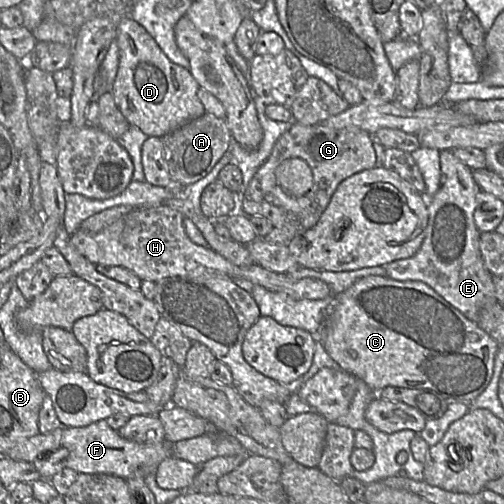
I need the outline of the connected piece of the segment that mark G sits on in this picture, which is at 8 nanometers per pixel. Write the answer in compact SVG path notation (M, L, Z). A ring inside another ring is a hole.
M292 122L290 129L278 138L270 155L259 166L246 188L239 205L241 212L249 217L258 215L267 218L273 227L285 230L292 239L316 225L343 180L376 167L374 141L373 135L355 126L336 129L321 123L302 125ZM289 158L304 160L313 174L312 187L301 197L286 194L277 183L276 169Z

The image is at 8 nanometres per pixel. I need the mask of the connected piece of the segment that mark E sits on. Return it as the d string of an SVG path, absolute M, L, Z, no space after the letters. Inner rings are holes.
M452 150L440 151L441 180L438 191L428 200L426 236L419 250L406 259L385 267L386 276L397 281L420 281L429 285L467 319L478 321L483 304L495 299L494 276L485 268L480 249L480 232L473 220L476 195L480 191L472 170Z

